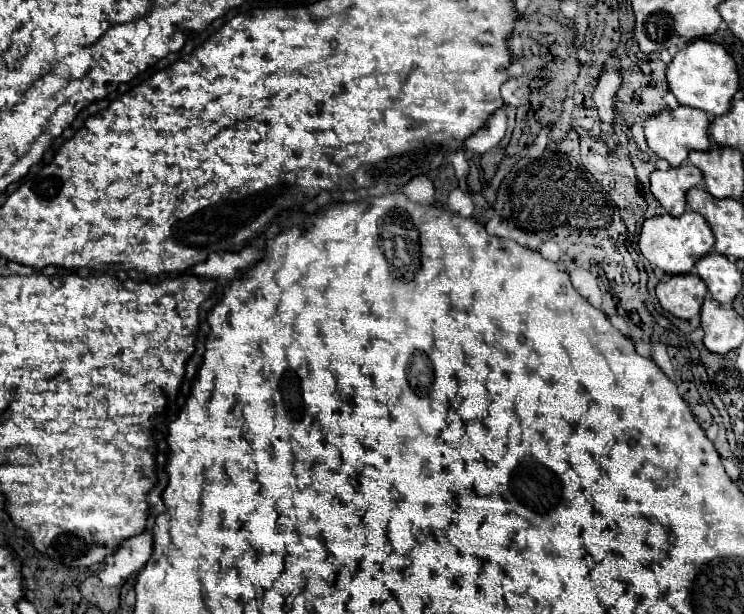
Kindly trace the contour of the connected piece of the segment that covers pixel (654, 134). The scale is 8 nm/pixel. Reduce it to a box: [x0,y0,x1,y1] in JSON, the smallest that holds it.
[645,106,709,166]

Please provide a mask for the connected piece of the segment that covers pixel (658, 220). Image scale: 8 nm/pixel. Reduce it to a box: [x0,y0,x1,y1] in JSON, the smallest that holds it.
[639,210,715,276]

